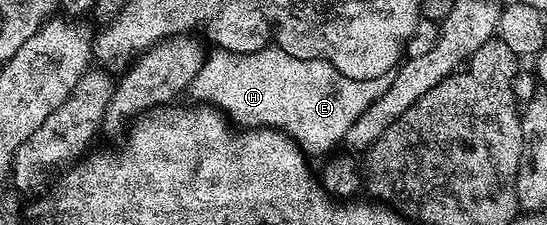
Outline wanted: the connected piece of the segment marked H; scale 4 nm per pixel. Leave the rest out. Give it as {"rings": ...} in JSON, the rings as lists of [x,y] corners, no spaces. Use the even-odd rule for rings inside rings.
{"rings":[[[213,50],[194,79],[190,95],[197,104],[211,105],[233,124],[280,123],[304,143],[304,67],[284,59],[280,51],[264,51],[264,55],[240,59],[229,51]]]}

